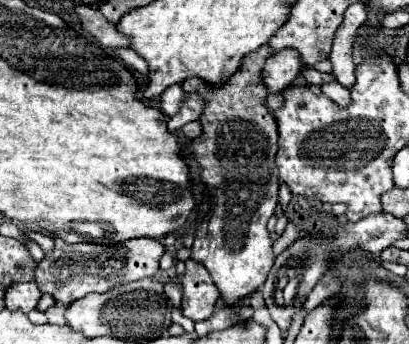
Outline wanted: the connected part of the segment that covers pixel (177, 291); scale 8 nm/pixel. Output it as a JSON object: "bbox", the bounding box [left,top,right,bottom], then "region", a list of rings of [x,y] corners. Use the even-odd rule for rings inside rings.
{"bbox":[164,281,182,310],"region":[[[171,281],[164,286],[164,292],[169,298],[169,301],[173,303],[173,307],[177,307],[177,309],[181,310],[181,302],[182,302],[182,287],[176,281]]]}

